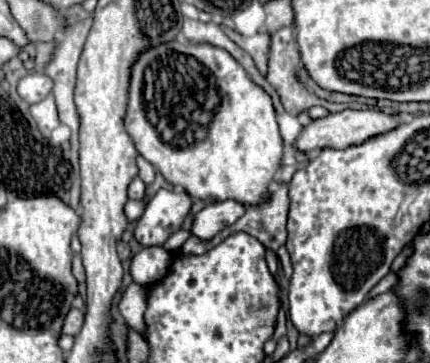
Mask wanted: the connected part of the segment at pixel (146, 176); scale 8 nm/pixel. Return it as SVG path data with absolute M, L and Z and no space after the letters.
M141 155L137 157L137 167L139 167L139 179L141 179L145 185L151 185L153 179L155 179L155 167L153 167L147 159L143 159Z

